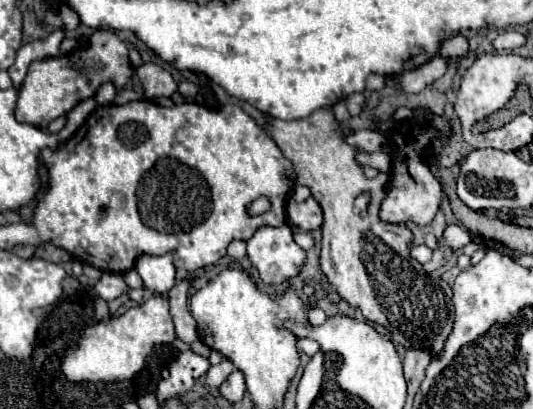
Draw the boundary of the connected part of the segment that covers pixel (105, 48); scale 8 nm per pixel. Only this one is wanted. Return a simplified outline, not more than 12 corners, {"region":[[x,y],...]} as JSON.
{"region":[[114,31],[90,45],[34,61],[16,119],[46,129],[104,81],[132,75]]}

